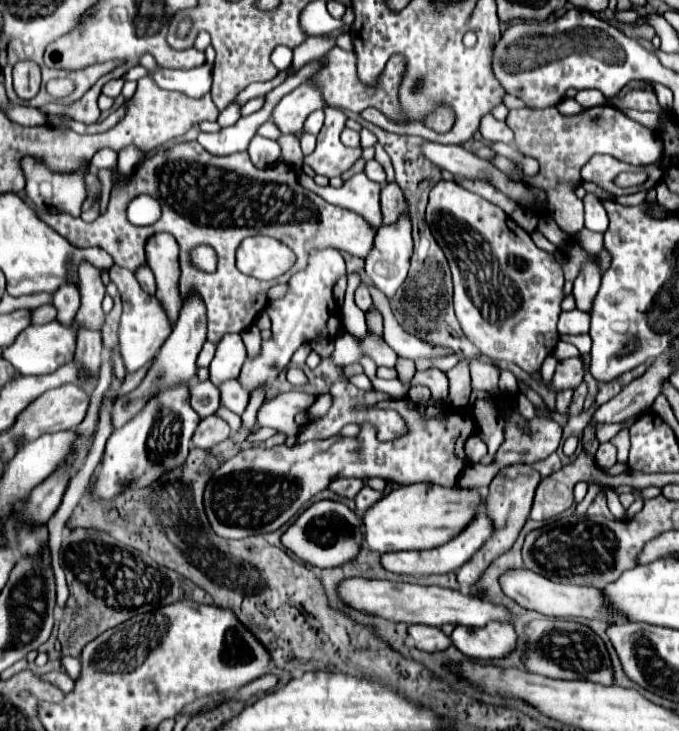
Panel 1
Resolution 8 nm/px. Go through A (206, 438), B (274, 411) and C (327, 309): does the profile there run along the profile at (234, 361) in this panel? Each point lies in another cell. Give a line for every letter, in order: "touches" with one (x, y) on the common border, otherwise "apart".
A: apart
B: apart
C: touches (241, 366)

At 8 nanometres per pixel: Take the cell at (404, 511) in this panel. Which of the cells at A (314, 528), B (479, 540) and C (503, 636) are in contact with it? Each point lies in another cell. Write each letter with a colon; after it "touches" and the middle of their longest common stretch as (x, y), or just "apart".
A: touches (362, 528)
B: touches (456, 535)
C: apart

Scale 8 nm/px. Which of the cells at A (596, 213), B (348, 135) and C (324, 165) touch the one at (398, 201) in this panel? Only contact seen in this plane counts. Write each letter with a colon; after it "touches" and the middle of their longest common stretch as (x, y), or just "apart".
A: apart
B: apart
C: apart

